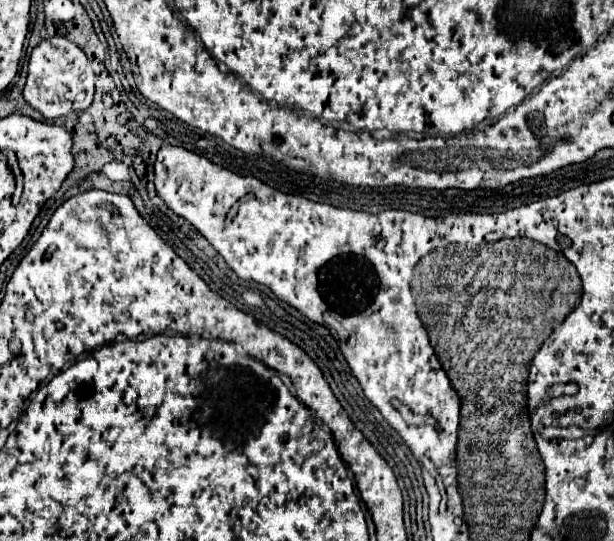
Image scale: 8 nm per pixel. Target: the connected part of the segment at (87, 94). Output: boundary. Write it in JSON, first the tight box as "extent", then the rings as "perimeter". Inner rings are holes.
{"extent":[24,36,94,118],"perimeter":[[[56,36],[42,40],[30,56],[28,62],[28,78],[24,86],[24,100],[42,112],[44,118],[60,118],[68,114],[76,114],[86,110],[92,104],[94,94],[94,72],[90,70],[90,62],[86,54],[70,40]]]}

